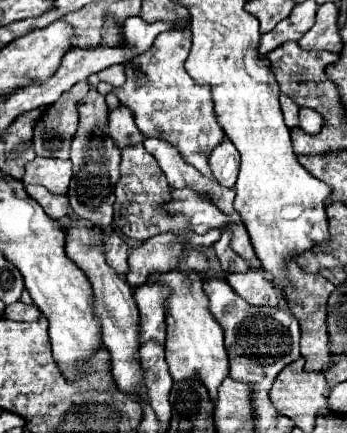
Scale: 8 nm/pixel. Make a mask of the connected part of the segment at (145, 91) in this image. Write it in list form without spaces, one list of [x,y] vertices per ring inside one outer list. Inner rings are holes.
[[[167,31],[161,33],[147,53],[141,53],[133,61],[125,63],[127,81],[115,87],[113,93],[119,101],[131,109],[135,125],[145,137],[159,137],[171,143],[183,159],[199,173],[213,179],[209,169],[209,153],[225,139],[223,129],[217,123],[211,85],[201,85],[185,71],[185,59],[191,49],[191,31]],[[139,75],[143,83],[139,83]]]

